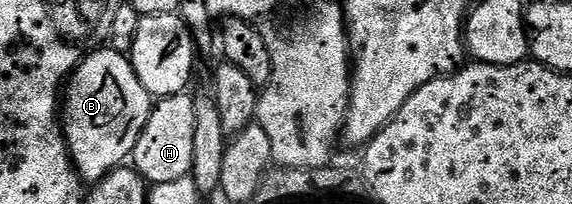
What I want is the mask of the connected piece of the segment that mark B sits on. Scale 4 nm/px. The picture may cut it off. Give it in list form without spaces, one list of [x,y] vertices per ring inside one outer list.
[[[96,48],[80,62],[79,67],[75,69],[75,73],[71,75],[65,86],[65,97],[61,102],[61,125],[63,128],[63,136],[67,139],[67,149],[71,152],[71,161],[75,163],[75,169],[79,171],[80,179],[89,180],[88,183],[94,184],[103,178],[112,170],[120,169],[130,159],[133,148],[137,144],[137,140],[141,136],[141,132],[145,128],[145,124],[151,115],[153,99],[150,92],[141,84],[141,80],[137,80],[137,72],[131,67],[131,59],[126,54],[119,54],[116,50],[110,48]]]

